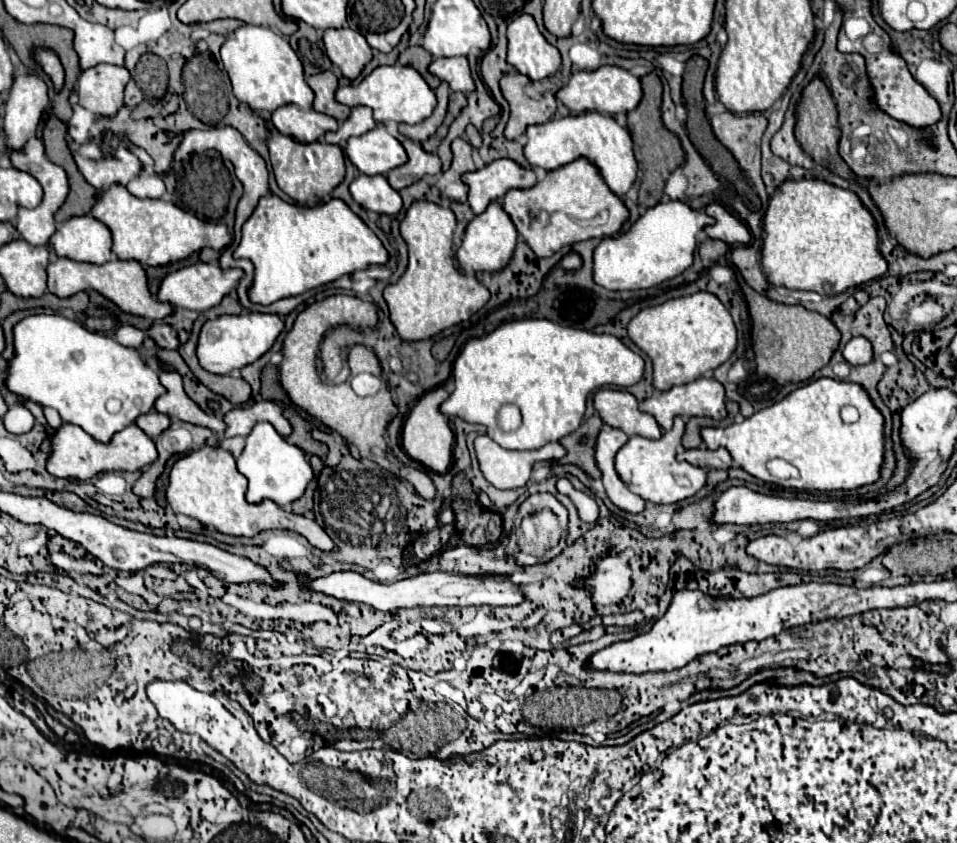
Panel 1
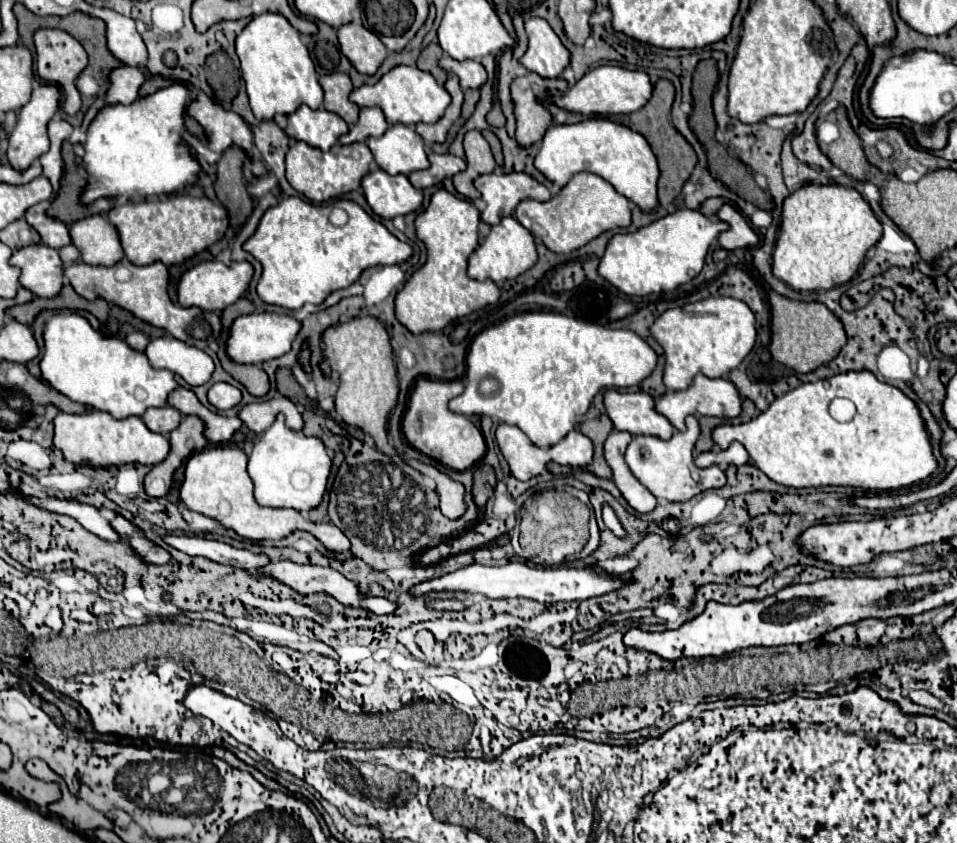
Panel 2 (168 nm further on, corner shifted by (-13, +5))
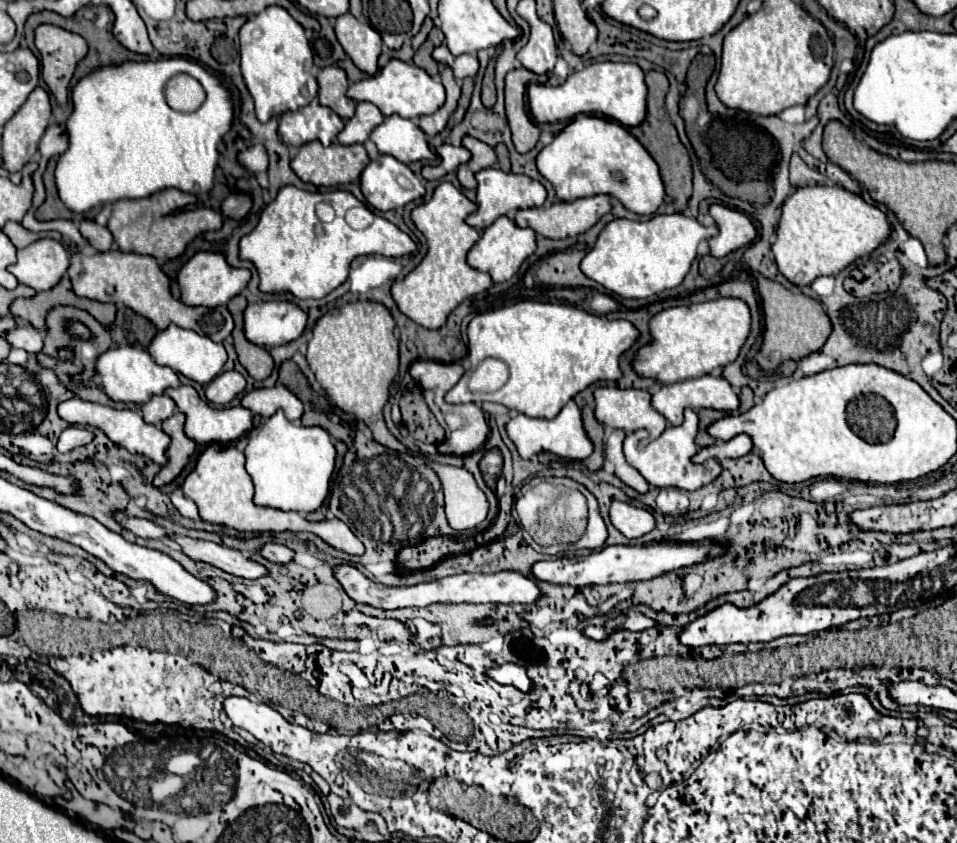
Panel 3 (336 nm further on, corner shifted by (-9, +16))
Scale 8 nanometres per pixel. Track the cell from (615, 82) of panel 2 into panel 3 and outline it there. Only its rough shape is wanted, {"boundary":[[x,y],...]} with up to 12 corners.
{"boundary":[[594,62],[560,86],[530,84],[538,122],[594,114],[638,126],[638,64]]}

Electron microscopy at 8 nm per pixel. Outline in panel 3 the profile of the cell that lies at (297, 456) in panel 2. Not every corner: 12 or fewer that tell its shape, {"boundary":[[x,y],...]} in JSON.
{"boundary":[[270,416],[244,450],[254,502],[314,512],[328,496],[328,432]]}

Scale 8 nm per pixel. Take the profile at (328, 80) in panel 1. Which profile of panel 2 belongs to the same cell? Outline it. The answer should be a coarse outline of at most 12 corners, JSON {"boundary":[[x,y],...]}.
{"boundary":[[346,73],[320,77],[324,109],[348,125],[358,119],[358,107],[348,99],[352,81]]}

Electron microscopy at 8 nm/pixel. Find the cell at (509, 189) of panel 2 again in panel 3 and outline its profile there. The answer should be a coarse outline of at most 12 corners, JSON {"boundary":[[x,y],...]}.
{"boundary":[[514,172],[476,174],[478,210],[466,218],[490,226],[518,208],[542,206],[544,186]]}

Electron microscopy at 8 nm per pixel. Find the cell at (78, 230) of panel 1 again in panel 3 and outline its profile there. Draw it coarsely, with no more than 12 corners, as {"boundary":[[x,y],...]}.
{"boundary":[[80,222],[80,234],[98,252],[114,244],[106,226]]}

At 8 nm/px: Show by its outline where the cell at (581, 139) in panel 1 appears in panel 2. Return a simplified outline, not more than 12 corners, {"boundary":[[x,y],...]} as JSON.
{"boundary":[[592,117],[546,131],[534,167],[564,187],[596,173],[644,213],[658,205],[648,141]]}

